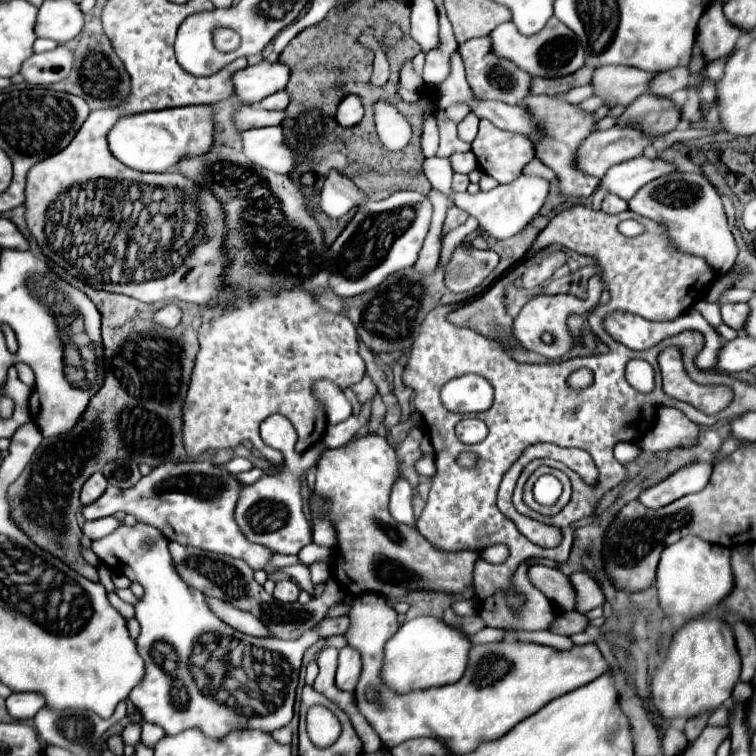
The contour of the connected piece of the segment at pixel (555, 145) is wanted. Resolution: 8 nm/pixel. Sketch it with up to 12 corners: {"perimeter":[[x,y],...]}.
{"perimeter":[[528,95],[544,131],[536,155],[560,191],[590,197],[600,179],[574,157],[596,129],[596,115],[562,99]]}

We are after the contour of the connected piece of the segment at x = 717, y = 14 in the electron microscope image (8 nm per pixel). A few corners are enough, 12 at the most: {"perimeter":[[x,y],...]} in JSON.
{"perimeter":[[714,1],[698,23],[706,59],[728,57],[744,31]]}

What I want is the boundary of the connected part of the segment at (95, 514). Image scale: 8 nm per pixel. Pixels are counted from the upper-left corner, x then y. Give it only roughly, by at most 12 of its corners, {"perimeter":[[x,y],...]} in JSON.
{"perimeter":[[208,461],[110,485],[86,521],[130,513],[170,541],[264,569],[234,521],[240,483]]}

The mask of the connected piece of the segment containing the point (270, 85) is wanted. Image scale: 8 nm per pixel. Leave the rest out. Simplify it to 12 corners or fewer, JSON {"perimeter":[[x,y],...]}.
{"perimeter":[[260,63],[234,73],[232,83],[242,101],[284,89],[288,65]]}

